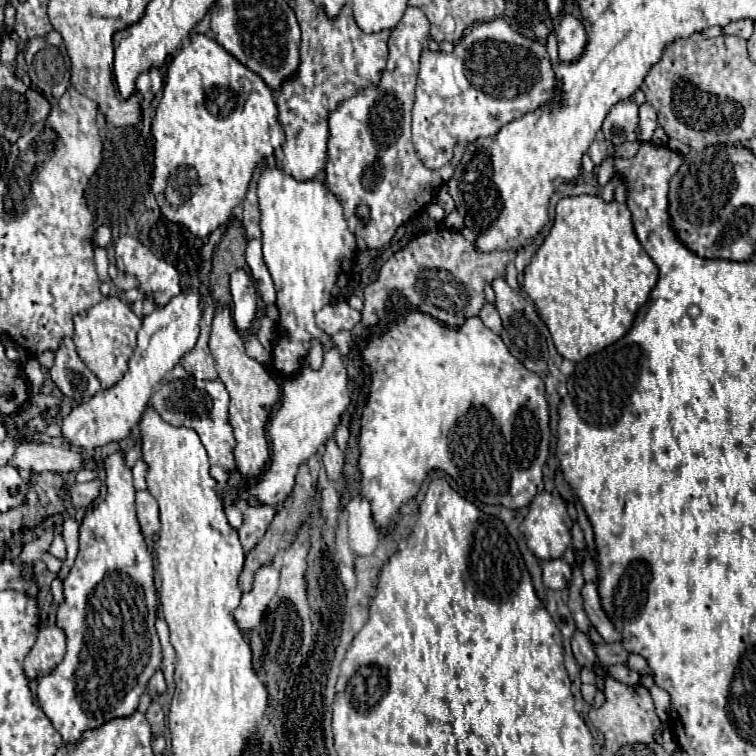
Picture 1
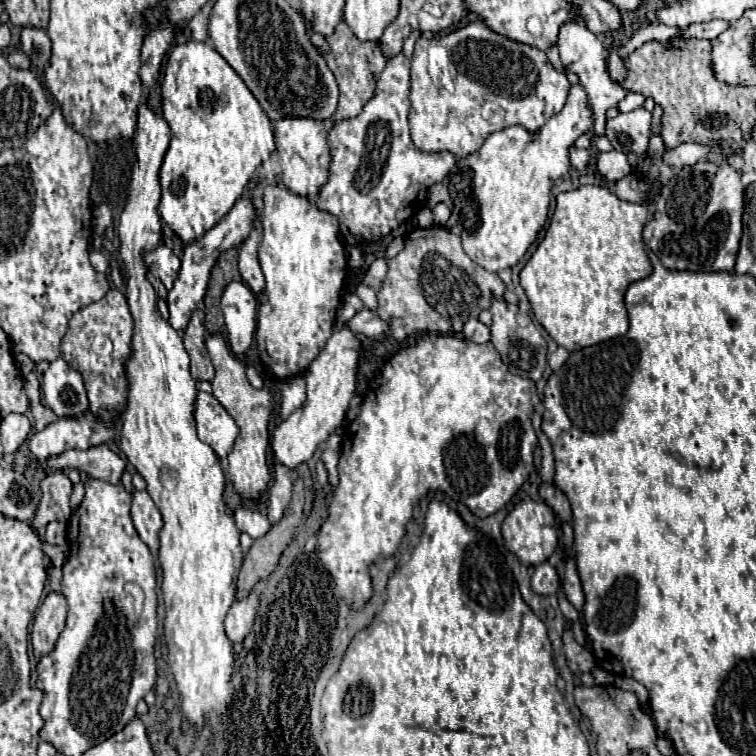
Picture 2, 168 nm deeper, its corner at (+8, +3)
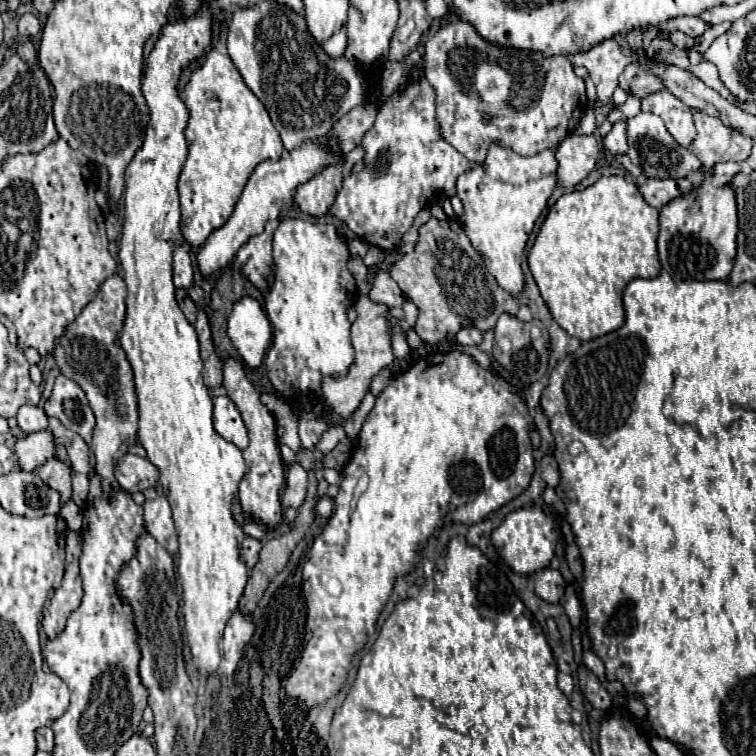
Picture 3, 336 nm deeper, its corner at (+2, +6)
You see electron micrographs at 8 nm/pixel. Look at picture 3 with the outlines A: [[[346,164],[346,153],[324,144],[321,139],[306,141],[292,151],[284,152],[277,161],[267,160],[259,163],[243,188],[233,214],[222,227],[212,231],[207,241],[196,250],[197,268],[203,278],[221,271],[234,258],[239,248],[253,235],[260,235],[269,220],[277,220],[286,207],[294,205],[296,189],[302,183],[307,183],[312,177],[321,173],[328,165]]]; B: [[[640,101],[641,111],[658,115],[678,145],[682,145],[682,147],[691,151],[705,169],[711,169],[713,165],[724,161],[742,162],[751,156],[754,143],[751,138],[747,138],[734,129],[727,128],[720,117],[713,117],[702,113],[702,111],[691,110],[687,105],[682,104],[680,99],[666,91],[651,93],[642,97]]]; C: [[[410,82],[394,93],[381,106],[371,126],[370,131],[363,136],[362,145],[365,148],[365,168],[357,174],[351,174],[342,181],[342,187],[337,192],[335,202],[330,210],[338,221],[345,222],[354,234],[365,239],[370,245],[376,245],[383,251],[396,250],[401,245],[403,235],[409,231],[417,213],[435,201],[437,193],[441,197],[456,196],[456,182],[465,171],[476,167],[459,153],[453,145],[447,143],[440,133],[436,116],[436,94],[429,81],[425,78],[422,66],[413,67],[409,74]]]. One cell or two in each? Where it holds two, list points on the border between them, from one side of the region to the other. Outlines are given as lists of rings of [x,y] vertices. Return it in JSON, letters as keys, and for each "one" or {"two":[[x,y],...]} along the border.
{"A":"one","B":{"two":[[692,110],[695,136],[688,144],[688,147]]},"C":"one"}

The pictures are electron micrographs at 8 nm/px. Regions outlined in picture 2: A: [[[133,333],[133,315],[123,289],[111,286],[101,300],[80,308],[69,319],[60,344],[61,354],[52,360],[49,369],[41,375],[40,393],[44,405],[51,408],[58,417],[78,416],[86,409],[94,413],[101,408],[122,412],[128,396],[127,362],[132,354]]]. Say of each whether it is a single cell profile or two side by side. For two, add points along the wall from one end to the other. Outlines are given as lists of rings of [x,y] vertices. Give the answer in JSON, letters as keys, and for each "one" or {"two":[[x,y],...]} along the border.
{"A":{"two":[[61,355],[64,361],[81,376],[87,394],[88,408]]}}

